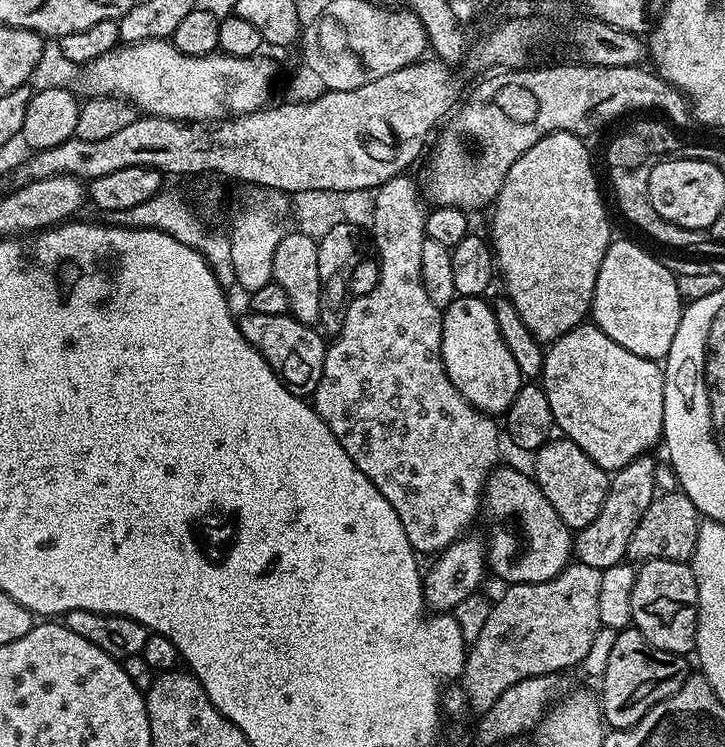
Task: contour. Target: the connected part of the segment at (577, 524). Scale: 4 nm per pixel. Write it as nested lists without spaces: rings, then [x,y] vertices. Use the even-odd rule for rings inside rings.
[[[553,438],[541,446],[535,453],[536,484],[546,494],[546,502],[558,510],[558,518],[570,530],[579,530],[590,526],[594,518],[598,518],[598,510],[602,510],[602,502],[606,502],[608,493],[609,473],[599,468],[593,460],[579,448],[573,440]]]

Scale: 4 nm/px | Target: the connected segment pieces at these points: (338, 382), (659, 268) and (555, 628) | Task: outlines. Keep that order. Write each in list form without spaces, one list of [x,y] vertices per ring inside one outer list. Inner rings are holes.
[[[408,174],[395,176],[390,178],[390,182],[375,189],[376,201],[374,202],[370,232],[372,232],[373,242],[376,243],[374,256],[380,262],[378,286],[374,286],[374,290],[370,290],[370,294],[362,294],[349,299],[342,328],[340,332],[331,337],[324,354],[324,369],[314,393],[314,407],[316,413],[322,418],[322,422],[326,422],[326,426],[330,426],[330,434],[334,434],[334,438],[338,438],[342,450],[346,450],[346,454],[350,454],[350,462],[354,462],[354,466],[358,466],[358,470],[362,470],[362,474],[366,474],[366,478],[370,478],[370,482],[382,494],[382,498],[386,498],[386,502],[390,502],[390,506],[394,506],[394,514],[398,514],[398,518],[406,530],[406,538],[410,538],[410,546],[417,554],[424,554],[424,552],[437,554],[463,537],[471,529],[468,527],[471,526],[476,511],[478,513],[481,511],[484,483],[487,482],[493,468],[497,467],[499,461],[496,459],[500,456],[502,432],[501,429],[500,432],[496,429],[497,421],[493,417],[489,416],[487,412],[480,412],[474,406],[470,406],[470,402],[466,402],[466,398],[462,398],[462,394],[458,394],[458,390],[454,390],[454,382],[450,382],[444,369],[444,363],[440,357],[442,310],[438,306],[434,306],[434,302],[430,302],[430,297],[426,294],[426,286],[422,286],[422,242],[426,239],[424,235],[426,204],[422,199],[421,185],[417,181],[415,184],[410,177],[411,175]]]
[[[613,239],[598,270],[591,323],[597,324],[606,338],[630,350],[630,354],[660,362],[667,357],[674,334],[678,334],[681,311],[682,299],[676,277],[663,259],[655,260],[642,245],[632,240]]]
[[[579,562],[569,563],[554,578],[537,584],[509,584],[503,590],[500,601],[488,612],[472,649],[468,648],[464,658],[462,687],[467,703],[484,713],[510,686],[526,678],[545,676],[555,672],[564,674],[575,666],[583,665],[594,638],[602,627],[598,618],[598,590],[602,583],[602,571]]]

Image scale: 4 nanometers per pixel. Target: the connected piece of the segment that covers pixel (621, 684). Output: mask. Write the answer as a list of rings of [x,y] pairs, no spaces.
[[[629,626],[617,632],[610,658],[606,662],[606,670],[598,680],[598,699],[603,723],[612,730],[637,724],[650,709],[658,706],[658,702],[678,694],[682,682],[690,675],[688,662],[678,654],[670,654],[666,650],[658,650],[658,646],[650,646],[650,642],[642,638],[637,628]]]

